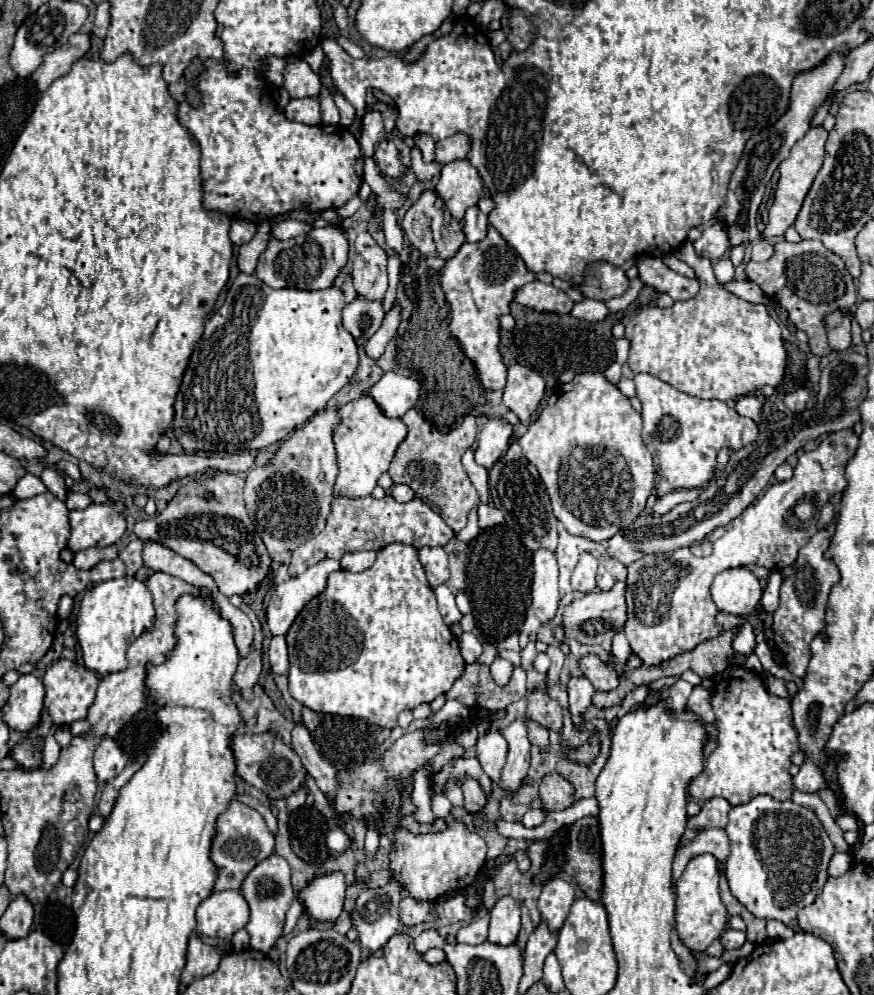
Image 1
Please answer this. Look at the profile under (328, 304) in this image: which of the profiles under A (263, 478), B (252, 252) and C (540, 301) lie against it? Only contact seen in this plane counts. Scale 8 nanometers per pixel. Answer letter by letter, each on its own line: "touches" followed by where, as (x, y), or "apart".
A: touches (293, 431)
B: touches (247, 272)
C: apart

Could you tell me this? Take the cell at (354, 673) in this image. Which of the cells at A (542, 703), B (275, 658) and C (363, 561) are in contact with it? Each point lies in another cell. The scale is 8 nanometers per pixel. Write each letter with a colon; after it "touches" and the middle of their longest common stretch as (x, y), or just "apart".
A: apart
B: touches (287, 654)
C: touches (361, 570)

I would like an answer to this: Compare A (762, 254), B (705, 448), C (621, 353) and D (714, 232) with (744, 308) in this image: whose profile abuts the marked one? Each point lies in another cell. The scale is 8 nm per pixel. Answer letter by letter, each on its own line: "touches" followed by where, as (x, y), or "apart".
A: apart
B: touches (678, 389)
C: touches (629, 348)
D: touches (698, 255)

